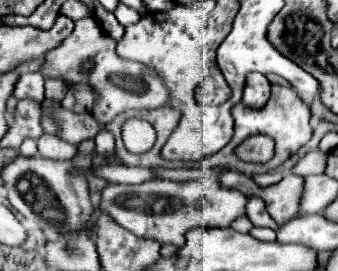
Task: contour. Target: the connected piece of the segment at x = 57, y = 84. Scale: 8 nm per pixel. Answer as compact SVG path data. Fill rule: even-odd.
M47 78L45 80L45 98L47 100L63 100L67 92L67 84L61 78Z

